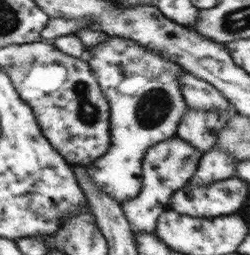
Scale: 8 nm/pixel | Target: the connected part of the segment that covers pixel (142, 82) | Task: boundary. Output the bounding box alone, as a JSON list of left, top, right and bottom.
[86,36,188,204]

